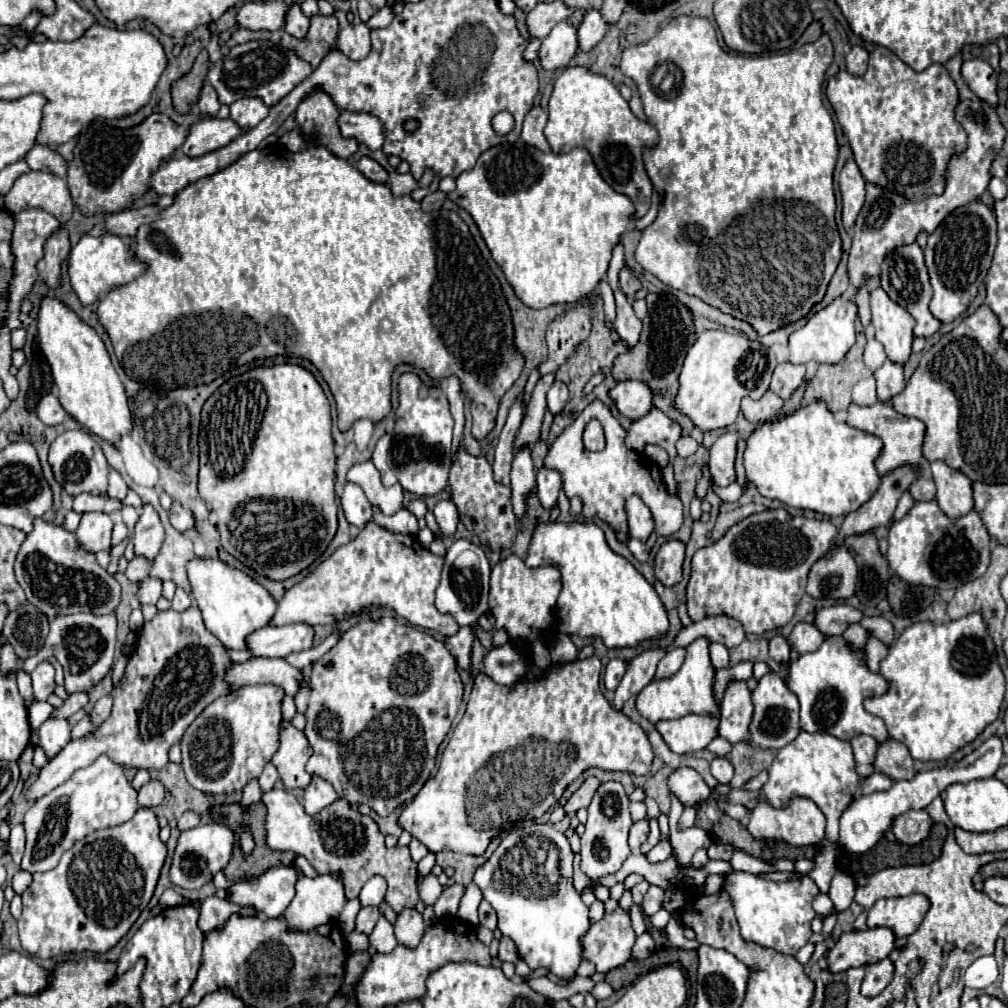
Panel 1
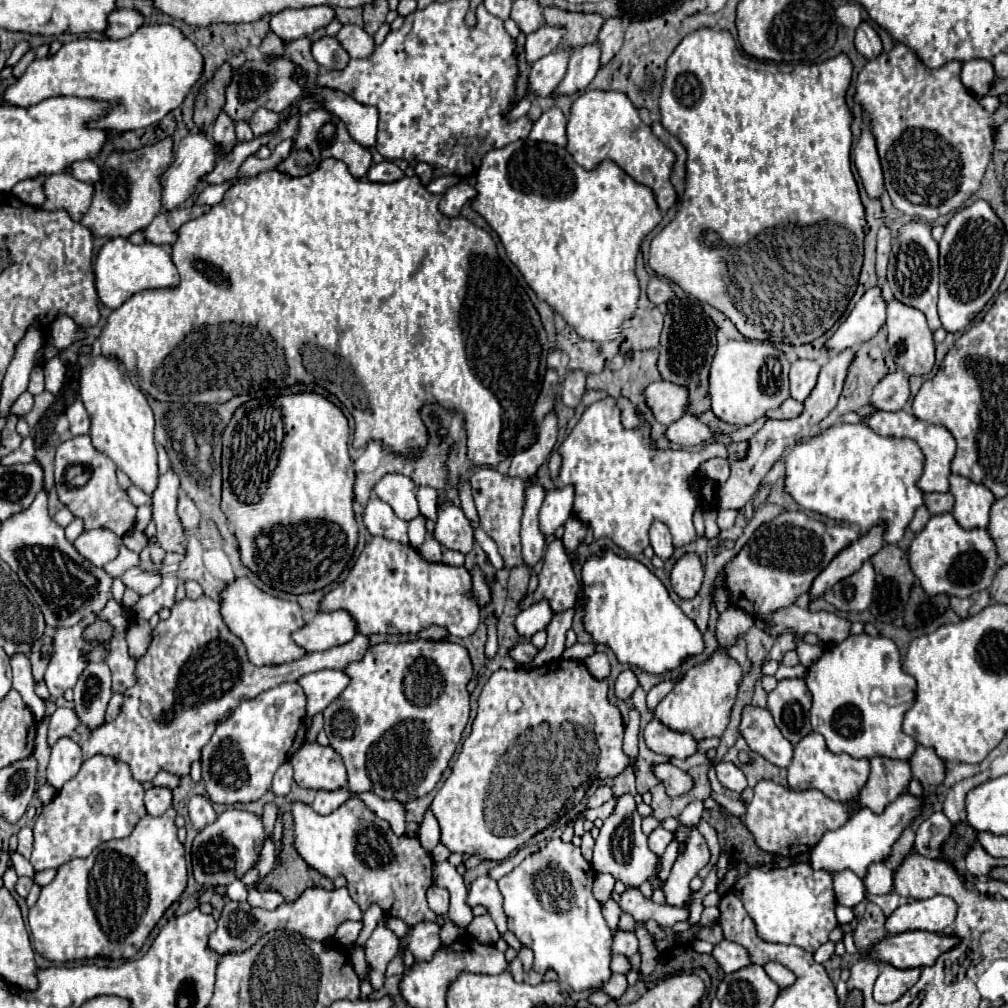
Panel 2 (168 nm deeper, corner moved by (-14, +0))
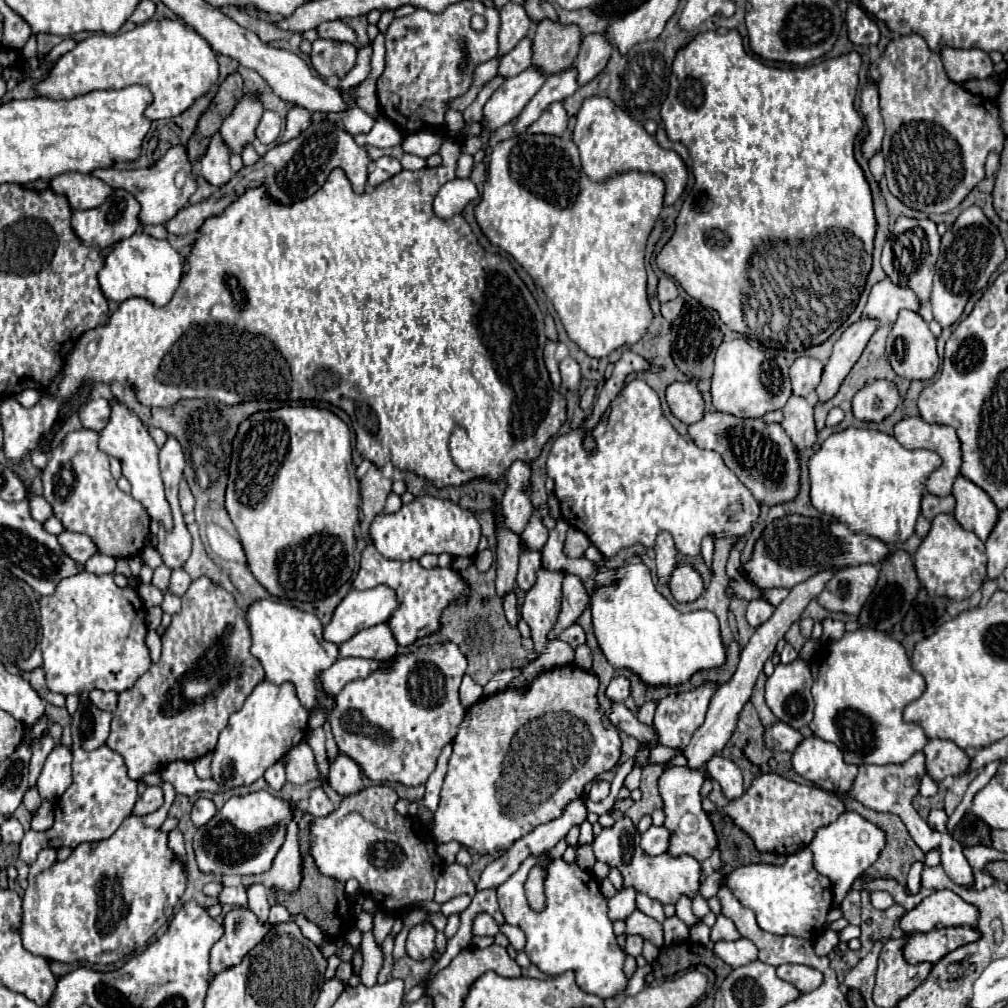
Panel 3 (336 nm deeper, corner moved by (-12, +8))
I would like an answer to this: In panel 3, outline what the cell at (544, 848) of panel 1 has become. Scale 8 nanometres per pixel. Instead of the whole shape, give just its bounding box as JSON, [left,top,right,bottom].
[496,856,628,998]

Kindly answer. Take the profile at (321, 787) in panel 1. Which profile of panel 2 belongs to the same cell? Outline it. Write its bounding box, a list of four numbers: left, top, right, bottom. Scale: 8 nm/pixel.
[312,788,350,814]

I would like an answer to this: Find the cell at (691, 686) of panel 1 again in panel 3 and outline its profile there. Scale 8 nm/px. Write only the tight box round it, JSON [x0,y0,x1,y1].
[654,684,716,750]

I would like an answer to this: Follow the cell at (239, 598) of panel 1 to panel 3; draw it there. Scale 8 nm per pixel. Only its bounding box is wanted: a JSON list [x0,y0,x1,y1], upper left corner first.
[248,600,338,712]

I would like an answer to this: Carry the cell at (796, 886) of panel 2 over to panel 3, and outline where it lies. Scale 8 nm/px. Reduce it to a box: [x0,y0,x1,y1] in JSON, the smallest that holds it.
[724,848,832,940]

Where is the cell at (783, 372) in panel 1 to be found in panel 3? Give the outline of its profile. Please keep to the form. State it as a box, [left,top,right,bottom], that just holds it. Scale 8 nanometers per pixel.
[790,358,824,398]

